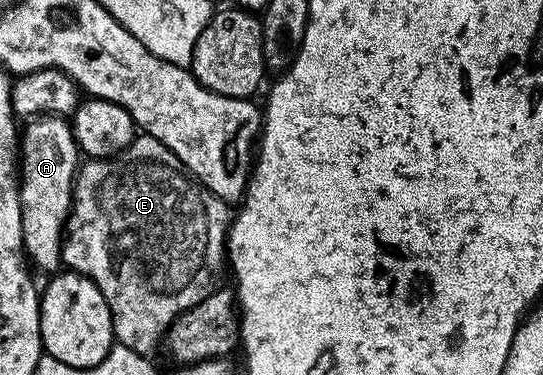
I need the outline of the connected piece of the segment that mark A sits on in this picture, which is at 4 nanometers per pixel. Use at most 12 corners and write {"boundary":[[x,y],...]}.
{"boundary":[[68,118],[19,135],[21,242],[62,266],[79,148]]}

